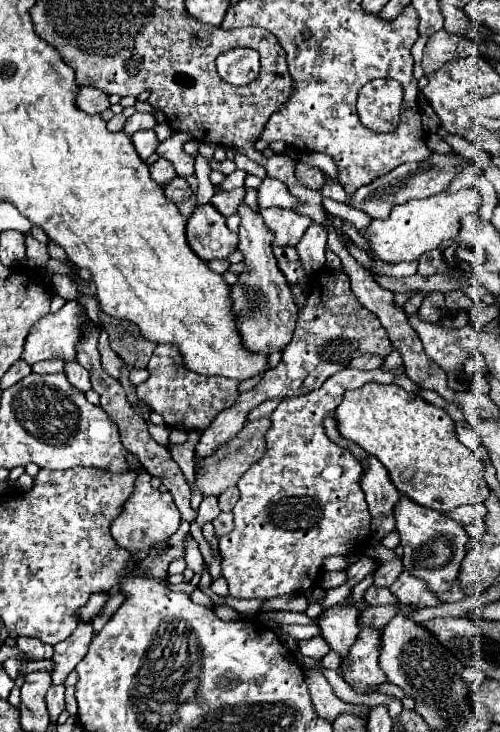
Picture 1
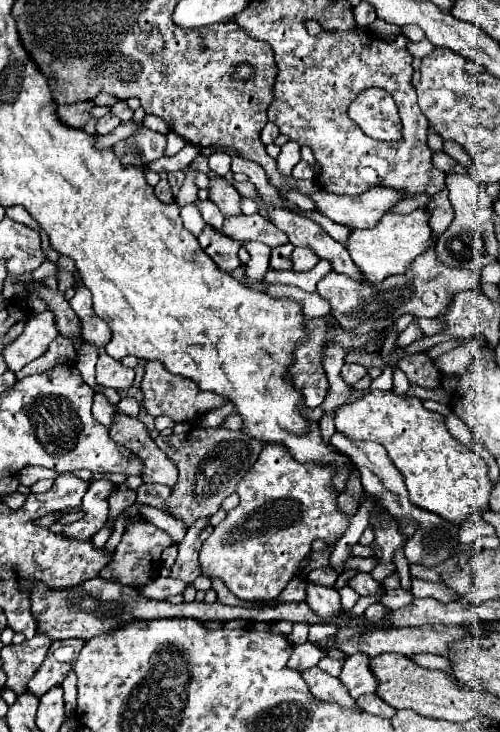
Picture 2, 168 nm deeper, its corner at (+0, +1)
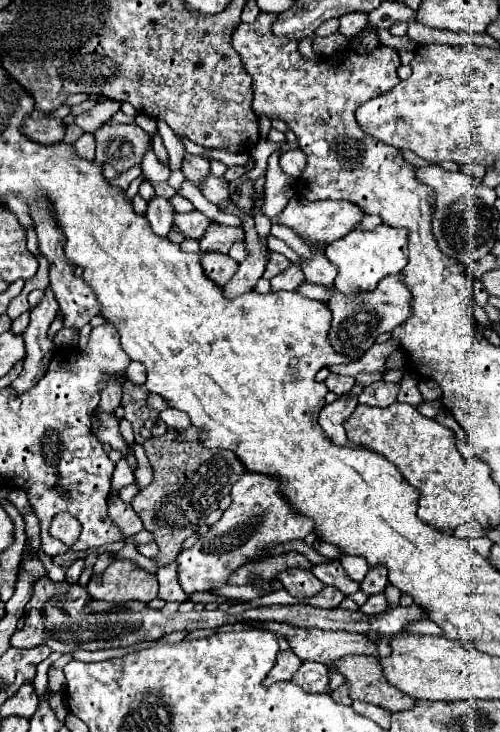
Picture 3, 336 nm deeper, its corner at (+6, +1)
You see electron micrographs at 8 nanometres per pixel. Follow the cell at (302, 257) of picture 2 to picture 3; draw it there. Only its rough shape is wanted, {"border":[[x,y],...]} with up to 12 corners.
{"border":[[294,263],[270,281],[272,291],[296,291],[304,275]]}

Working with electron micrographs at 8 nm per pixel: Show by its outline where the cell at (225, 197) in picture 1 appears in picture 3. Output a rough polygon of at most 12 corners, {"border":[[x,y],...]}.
{"border":[[200,211],[174,217],[184,239],[200,239],[210,219]]}

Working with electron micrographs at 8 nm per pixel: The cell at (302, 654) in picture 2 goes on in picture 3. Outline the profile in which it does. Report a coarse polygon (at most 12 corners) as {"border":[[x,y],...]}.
{"border":[[292,651],[278,653],[276,665],[262,681],[264,687],[290,681],[300,667]]}

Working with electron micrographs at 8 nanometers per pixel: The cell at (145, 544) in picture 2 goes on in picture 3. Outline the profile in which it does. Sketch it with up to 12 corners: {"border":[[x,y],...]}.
{"border":[[112,561],[92,575],[90,599],[108,603],[156,599],[156,577]]}

